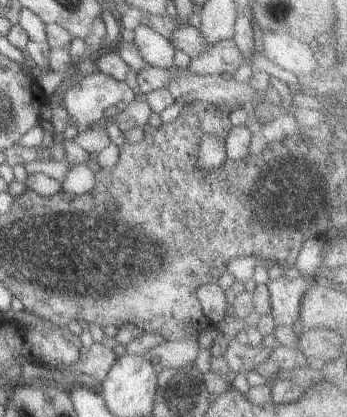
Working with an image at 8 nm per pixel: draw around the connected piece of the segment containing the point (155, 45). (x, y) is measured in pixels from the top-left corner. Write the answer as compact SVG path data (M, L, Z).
M139 25L133 29L132 43L149 67L166 69L174 66L173 54L176 48L148 26Z

